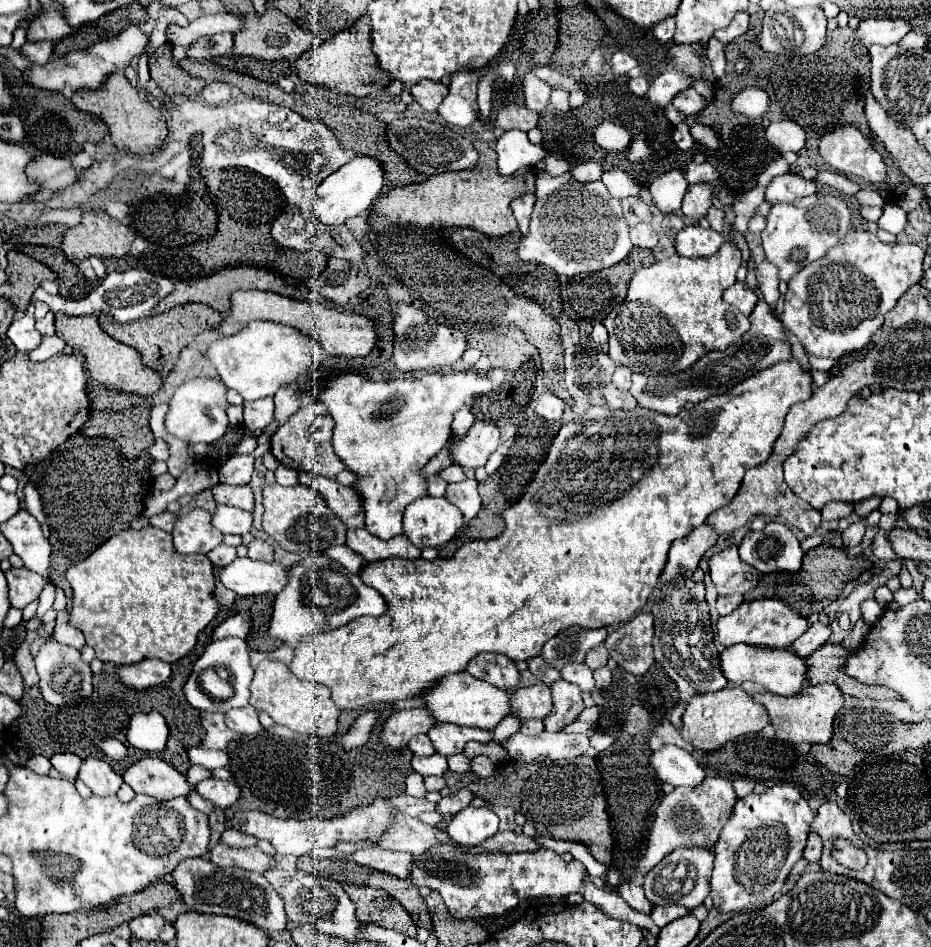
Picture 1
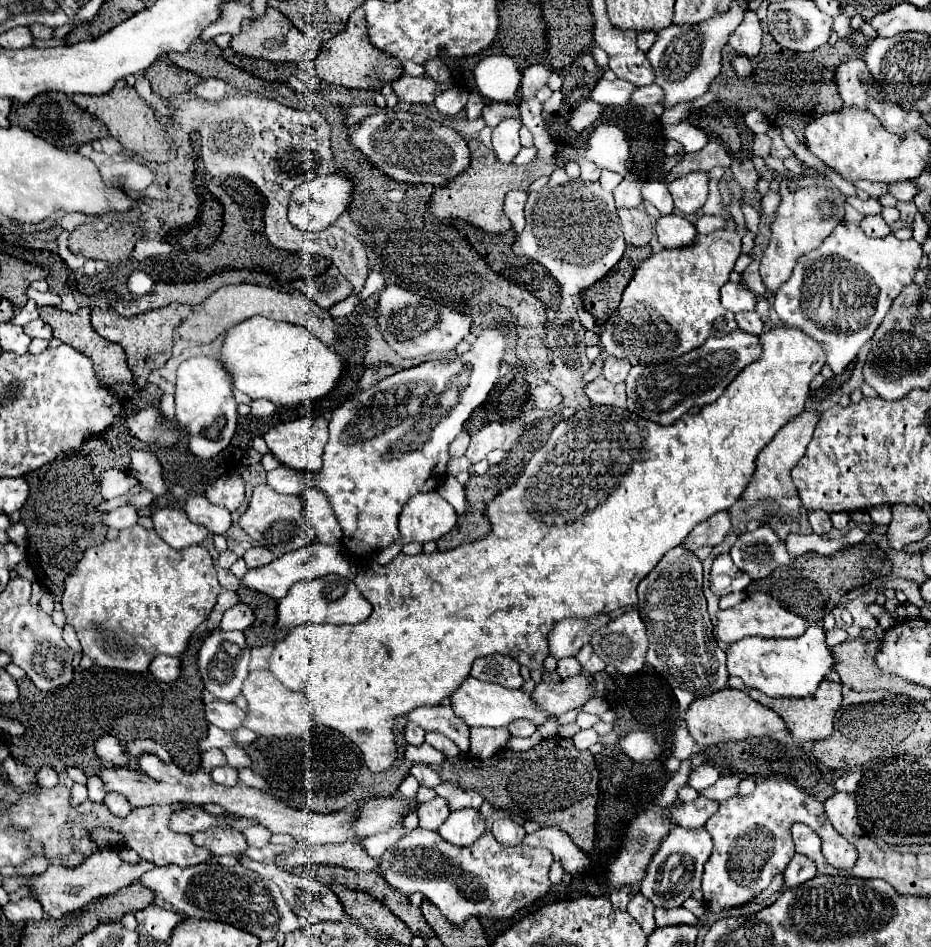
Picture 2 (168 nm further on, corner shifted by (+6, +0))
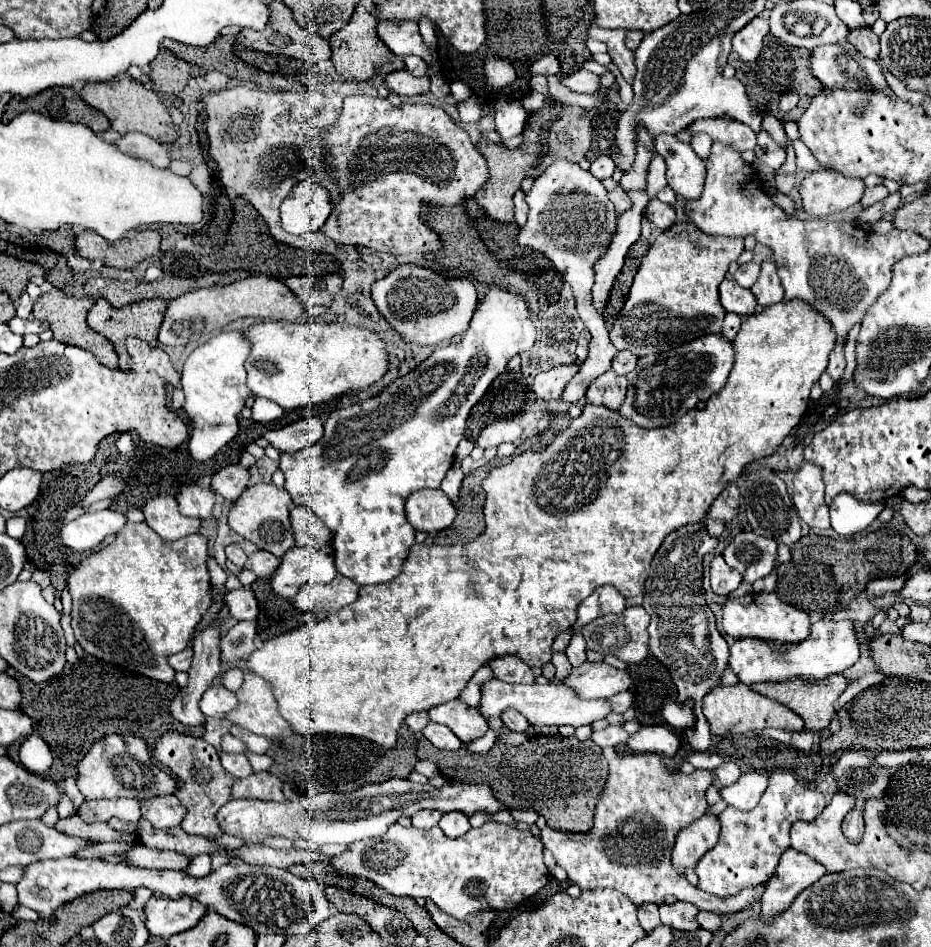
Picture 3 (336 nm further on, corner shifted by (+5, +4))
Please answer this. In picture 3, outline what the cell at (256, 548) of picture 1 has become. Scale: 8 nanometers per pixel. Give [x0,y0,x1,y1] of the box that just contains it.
[245,550,281,578]

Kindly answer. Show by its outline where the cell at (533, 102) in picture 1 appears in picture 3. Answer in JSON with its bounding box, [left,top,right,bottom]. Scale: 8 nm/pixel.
[531,54,561,76]

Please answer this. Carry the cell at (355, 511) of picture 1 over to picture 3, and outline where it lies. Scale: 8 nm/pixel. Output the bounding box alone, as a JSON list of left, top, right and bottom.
[291,506,331,548]

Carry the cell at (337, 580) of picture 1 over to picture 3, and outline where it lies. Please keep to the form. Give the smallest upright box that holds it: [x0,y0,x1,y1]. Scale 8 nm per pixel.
[295,576,359,612]

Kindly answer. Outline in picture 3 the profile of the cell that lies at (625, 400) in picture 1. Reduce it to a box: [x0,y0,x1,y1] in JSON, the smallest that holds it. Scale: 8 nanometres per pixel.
[585,370,627,410]

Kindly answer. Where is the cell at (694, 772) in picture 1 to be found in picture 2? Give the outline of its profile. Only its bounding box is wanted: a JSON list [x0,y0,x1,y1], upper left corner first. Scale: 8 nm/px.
[688,764,720,792]

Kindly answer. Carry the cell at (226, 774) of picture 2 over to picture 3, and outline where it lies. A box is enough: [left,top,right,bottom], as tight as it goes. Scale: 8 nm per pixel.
[221,754,253,778]

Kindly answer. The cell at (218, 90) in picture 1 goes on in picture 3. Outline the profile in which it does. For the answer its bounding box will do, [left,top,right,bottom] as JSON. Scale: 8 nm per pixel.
[197,72,227,92]

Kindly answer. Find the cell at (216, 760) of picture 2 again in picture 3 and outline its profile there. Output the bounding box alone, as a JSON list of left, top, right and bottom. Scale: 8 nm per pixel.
[221,734,247,752]

